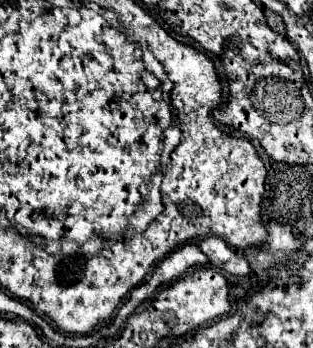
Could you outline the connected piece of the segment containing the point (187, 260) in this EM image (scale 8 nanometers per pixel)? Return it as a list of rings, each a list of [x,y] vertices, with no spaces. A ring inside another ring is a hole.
[[[184,245],[182,249],[176,249],[170,257],[166,257],[152,273],[152,277],[142,283],[140,287],[136,287],[128,299],[128,303],[120,309],[116,323],[124,323],[126,317],[130,317],[136,307],[146,301],[158,287],[162,285],[170,285],[176,279],[180,279],[186,271],[194,269],[194,267],[208,267],[210,259],[196,247],[196,245]]]

